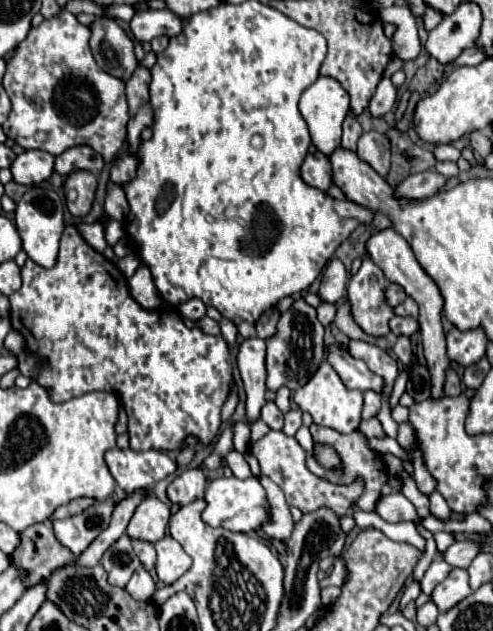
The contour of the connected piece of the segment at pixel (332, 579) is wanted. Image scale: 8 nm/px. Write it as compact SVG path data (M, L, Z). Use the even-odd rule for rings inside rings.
M336 558L333 564L333 570L326 578L319 582L320 588L326 586L341 587L346 581L346 564L342 558Z

